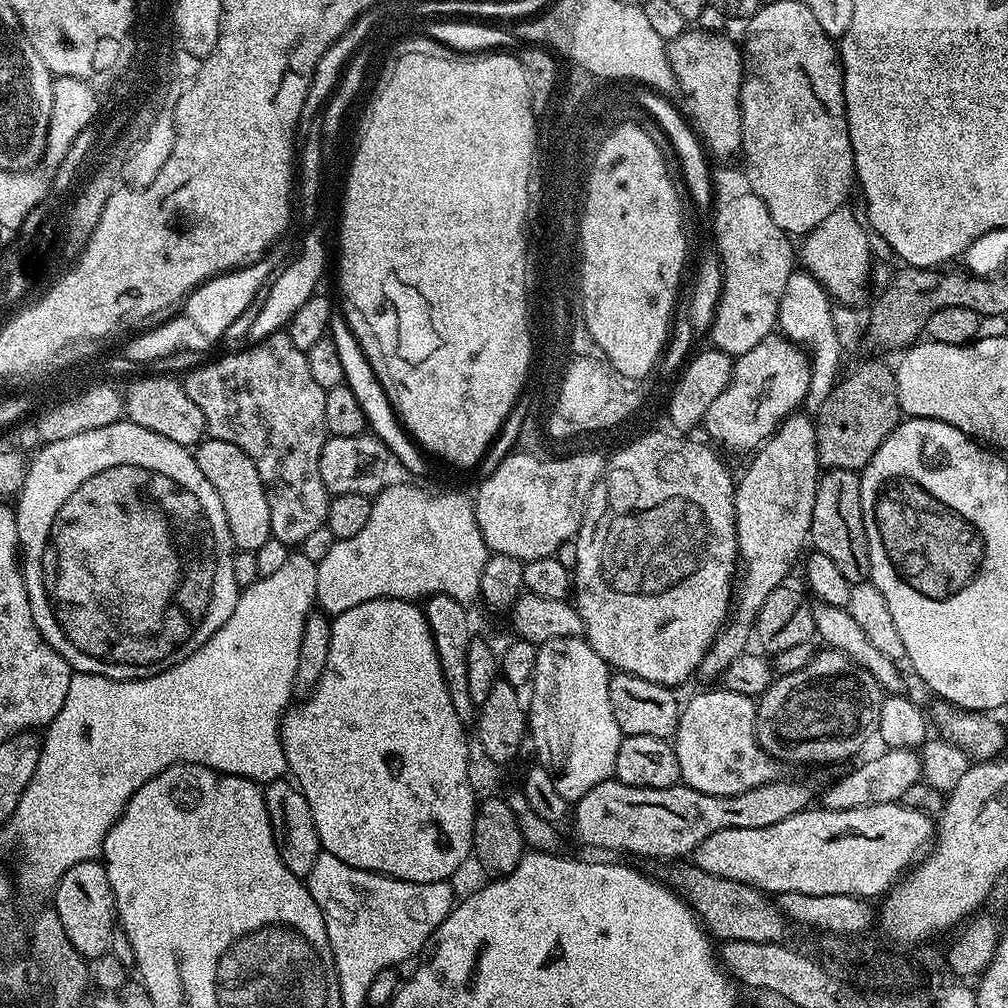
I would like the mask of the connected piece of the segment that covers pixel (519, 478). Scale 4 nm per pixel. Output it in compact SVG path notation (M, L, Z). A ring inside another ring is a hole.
M519 450L513 451L513 456L508 456L484 481L480 484L480 489L477 490L476 496L474 495L474 505L476 509L476 518L478 524L478 530L481 531L482 538L485 539L485 546L488 548L489 553L496 553L498 555L509 555L512 558L516 558L523 562L529 560L537 560L543 556L554 556L556 551L564 542L573 539L576 533L580 531L580 523L584 517L584 507L588 504L590 494L594 490L594 486L600 481L600 476L604 473L606 467L605 453L601 453L599 456L581 456L577 458L574 453L566 454L561 460L543 460L543 455L537 454L531 456L526 452Z

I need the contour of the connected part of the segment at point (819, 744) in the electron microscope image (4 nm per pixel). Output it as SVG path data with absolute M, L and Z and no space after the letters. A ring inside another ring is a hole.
M833 650L817 651L812 661L802 670L773 679L772 685L759 697L756 705L756 737L781 765L832 764L835 760L848 760L868 739L873 739L880 717L880 703L885 693L880 683L850 657Z

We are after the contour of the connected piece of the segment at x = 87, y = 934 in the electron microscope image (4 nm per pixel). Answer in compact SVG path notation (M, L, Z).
M95 859L70 866L70 870L66 870L66 874L62 874L62 878L56 883L54 895L56 895L54 910L58 914L58 922L62 922L62 930L66 930L66 938L70 938L70 946L74 946L74 950L78 950L78 954L82 954L89 962L108 954L110 934L114 934L114 930L118 926L118 917L114 890L110 890L110 878L106 874L103 863L99 859Z

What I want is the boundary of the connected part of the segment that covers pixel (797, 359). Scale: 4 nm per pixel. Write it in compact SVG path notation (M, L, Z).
M773 334L762 338L754 350L735 357L726 390L706 410L702 428L708 431L707 439L717 440L712 442L732 452L751 453L759 448L780 427L781 420L803 405L810 390L811 369L808 353L787 336Z

